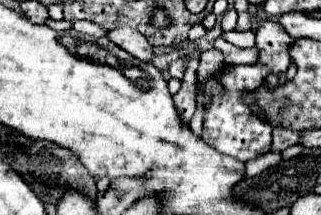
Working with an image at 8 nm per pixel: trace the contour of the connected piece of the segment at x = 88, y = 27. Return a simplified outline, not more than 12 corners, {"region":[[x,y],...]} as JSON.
{"region":[[89,20],[73,22],[77,32],[101,38],[107,36],[107,30]]}

